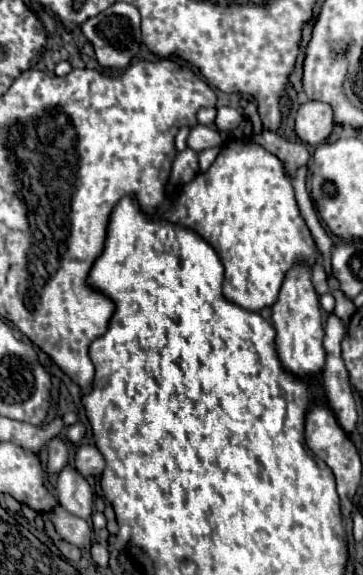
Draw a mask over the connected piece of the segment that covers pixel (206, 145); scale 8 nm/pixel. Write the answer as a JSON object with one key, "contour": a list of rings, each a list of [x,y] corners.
{"contour":[[[196,125],[192,127],[190,131],[190,141],[196,143],[196,151],[204,151],[204,149],[210,149],[210,147],[216,147],[222,143],[222,137],[216,129],[212,127],[206,127],[206,125]]]}

